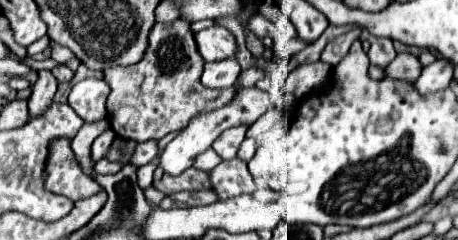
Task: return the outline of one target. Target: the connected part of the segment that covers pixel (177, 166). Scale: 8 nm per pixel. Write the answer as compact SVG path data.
M256 86L252 88L242 88L234 100L218 110L210 110L210 112L200 112L196 114L190 124L166 146L166 152L162 154L162 162L160 162L160 168L164 168L164 172L168 174L182 174L184 170L192 168L194 160L198 154L206 152L212 148L212 142L228 128L234 128L234 126L252 126L266 110L272 108L272 102L270 102L270 96L262 90L258 90Z

